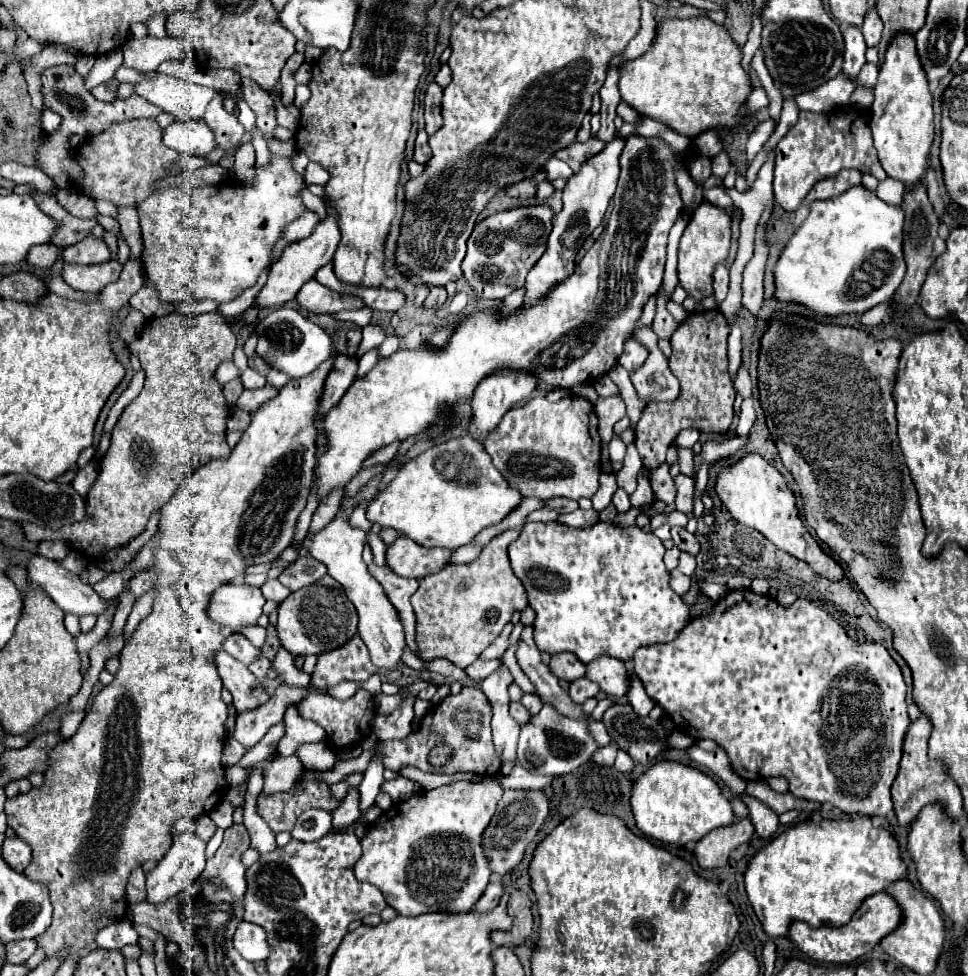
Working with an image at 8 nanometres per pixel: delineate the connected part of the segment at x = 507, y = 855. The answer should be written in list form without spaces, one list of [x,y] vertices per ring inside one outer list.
[[[504,791],[498,809],[482,835],[482,849],[488,857],[488,867],[496,875],[512,871],[524,857],[528,843],[536,837],[548,815],[548,799],[542,791]]]

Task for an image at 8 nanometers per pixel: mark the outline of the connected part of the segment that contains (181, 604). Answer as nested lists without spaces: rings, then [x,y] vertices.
[[[332,353],[316,371],[312,371],[306,377],[300,379],[290,379],[274,399],[266,401],[264,405],[260,405],[260,409],[256,413],[252,413],[252,423],[250,427],[242,433],[242,439],[238,441],[238,445],[232,449],[232,453],[228,457],[222,459],[214,459],[206,465],[202,465],[190,479],[186,479],[186,483],[180,487],[180,491],[172,497],[172,501],[168,501],[162,507],[162,517],[160,517],[160,547],[156,549],[156,561],[154,561],[154,569],[158,571],[158,579],[154,583],[154,587],[158,589],[158,595],[154,599],[154,607],[152,613],[138,625],[138,629],[134,631],[132,639],[128,645],[124,645],[122,653],[120,653],[120,669],[114,675],[114,681],[104,687],[92,703],[90,713],[86,713],[84,721],[80,723],[78,731],[74,733],[74,737],[70,737],[68,741],[58,743],[50,753],[48,753],[48,769],[44,771],[44,783],[42,787],[32,787],[28,793],[16,795],[12,799],[6,799],[6,817],[8,817],[8,827],[12,827],[16,831],[16,835],[26,841],[32,847],[32,861],[30,865],[24,869],[24,875],[32,881],[40,881],[48,887],[50,893],[50,903],[54,907],[54,915],[52,915],[52,925],[40,935],[36,937],[38,945],[46,949],[46,955],[54,955],[56,951],[60,951],[62,947],[70,947],[70,955],[80,953],[82,957],[86,953],[90,953],[92,949],[96,949],[94,945],[94,935],[114,923],[116,919],[122,919],[126,913],[126,901],[124,899],[124,887],[128,881],[130,871],[136,865],[142,865],[148,859],[160,861],[164,857],[164,853],[170,849],[172,839],[170,839],[170,829],[176,821],[184,819],[184,817],[200,817],[210,813],[222,799],[224,791],[226,791],[226,781],[224,781],[224,769],[220,763],[220,755],[222,755],[222,747],[224,747],[224,731],[222,731],[222,723],[228,717],[228,707],[220,697],[222,691],[222,681],[220,675],[216,673],[216,667],[212,665],[212,653],[222,649],[222,641],[232,633],[228,629],[224,629],[222,625],[216,625],[214,621],[208,621],[206,617],[206,605],[208,605],[208,597],[212,595],[212,589],[234,581],[238,575],[244,575],[244,569],[248,565],[256,565],[256,563],[266,563],[266,561],[274,561],[280,557],[280,553],[292,543],[292,535],[294,535],[294,527],[296,527],[296,519],[302,513],[302,509],[306,507],[306,499],[310,493],[310,485],[314,479],[314,465],[316,465],[316,439],[320,435],[320,417],[318,417],[318,409],[320,409],[320,397],[324,393],[324,381],[328,377],[328,373],[332,371],[332,365],[336,361],[336,355]]]

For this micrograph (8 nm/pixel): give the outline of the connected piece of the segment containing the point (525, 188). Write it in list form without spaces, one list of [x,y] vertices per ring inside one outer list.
[[[520,181],[505,188],[506,194],[510,197],[522,199],[533,198],[534,191],[536,191],[536,183],[530,183],[530,181]]]

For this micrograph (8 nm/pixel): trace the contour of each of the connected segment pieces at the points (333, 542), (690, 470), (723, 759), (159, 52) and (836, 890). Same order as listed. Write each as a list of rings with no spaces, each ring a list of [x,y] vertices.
[[[338,511],[332,523],[326,525],[314,537],[310,553],[314,559],[322,561],[328,567],[328,575],[332,575],[344,587],[348,599],[354,603],[360,617],[358,635],[366,643],[372,663],[378,665],[382,671],[390,671],[402,663],[402,655],[406,649],[406,631],[396,607],[390,603],[382,585],[368,573],[366,563],[362,561],[364,543],[366,543],[366,533],[360,529],[352,529],[348,521],[340,521],[340,511]]]
[[[674,443],[674,449],[678,451],[678,465],[680,465],[680,473],[684,473],[684,475],[694,475],[694,461],[692,461],[694,453],[692,453],[692,449],[678,447],[676,443]]]
[[[690,747],[688,755],[692,761],[708,767],[716,777],[720,777],[732,789],[734,795],[742,793],[746,789],[746,781],[740,781],[740,777],[736,777],[736,773],[732,773],[724,749],[718,747],[714,753],[708,753],[708,751],[702,751],[700,747]]]
[[[130,39],[122,45],[124,53],[124,65],[130,69],[136,69],[140,73],[152,73],[162,63],[162,57],[170,59],[182,59],[186,53],[190,53],[192,45],[188,39]]]
[[[822,819],[818,823],[804,821],[788,827],[784,833],[768,841],[750,861],[744,871],[744,883],[748,899],[758,915],[768,937],[784,937],[792,921],[806,921],[812,927],[820,925],[846,925],[852,913],[860,907],[860,901],[872,893],[884,891],[892,881],[906,877],[906,865],[902,863],[898,841],[882,827],[876,827],[872,819],[858,821],[834,821]]]

